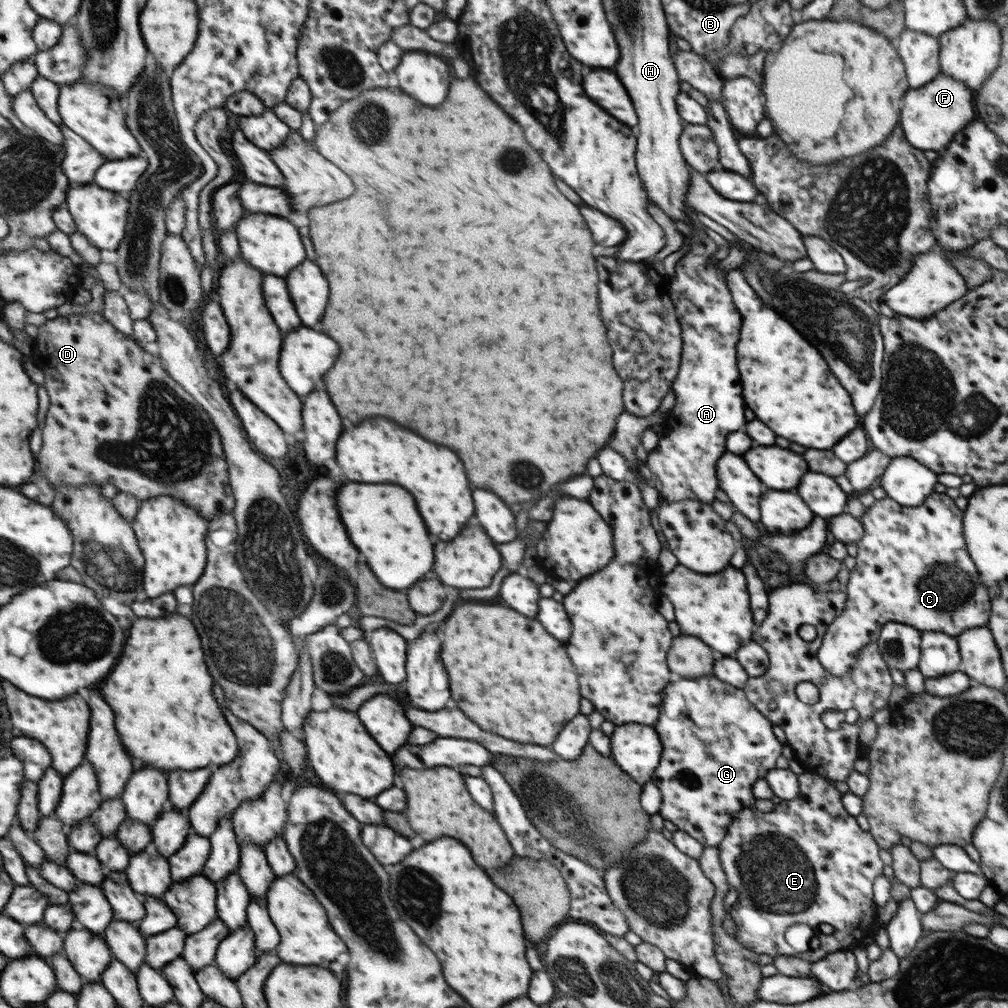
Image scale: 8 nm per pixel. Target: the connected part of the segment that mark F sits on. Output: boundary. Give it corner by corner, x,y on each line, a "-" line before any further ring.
941,73
930,83
907,92
908,100
904,100
904,132
907,140
922,150
945,150
955,137
964,131
974,120
972,108
972,92
964,82

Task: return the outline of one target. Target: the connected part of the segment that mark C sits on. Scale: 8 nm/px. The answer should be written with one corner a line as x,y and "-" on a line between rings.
946,494
928,496
920,506
901,505
890,497
875,500
859,519
864,535
856,543
856,566
850,571
846,586
847,602
840,620
828,627
819,647
818,657
823,667
834,676
843,677
853,669
856,657
867,644
876,641
887,623
912,625
920,631
948,632
958,637
971,627
986,627
991,618
991,597
982,586
978,570
970,560
962,536
962,510

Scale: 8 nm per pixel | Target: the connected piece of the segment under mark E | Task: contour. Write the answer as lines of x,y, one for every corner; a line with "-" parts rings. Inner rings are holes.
804,772
804,774
799,777
799,789
800,795
796,796
794,800
783,800
776,806
774,806
771,812
761,812
755,808
748,808
748,810
743,810
740,816
736,816
735,822
728,826
728,832
726,838
723,842
719,844
719,859
726,874
726,879
728,880
728,885
730,889
736,890
738,892
737,901
730,907
728,911
728,917
734,920
737,931
735,938
738,942
741,942
746,947
752,949
758,954
768,954
768,956
778,956
778,955
788,955
796,958
801,958
802,960
807,960
808,962
818,962
823,958
826,958
829,954
833,952
838,952
838,950
844,950
852,944
860,944
866,936
844,936
844,934
874,934
875,928
874,920
876,920
876,906
874,906
874,898
872,898
872,884
876,880
876,876
882,874
882,860
880,860
880,848
878,844
874,842
874,837
870,831
864,832
856,818
850,818
850,814
844,810
842,806
842,794
832,786
828,784
824,778
820,778
820,775
814,775
-
792,924
807,924
812,928
814,936
817,936
820,941
820,947
818,949
808,949
806,952
796,952
785,940
785,930
788,926

